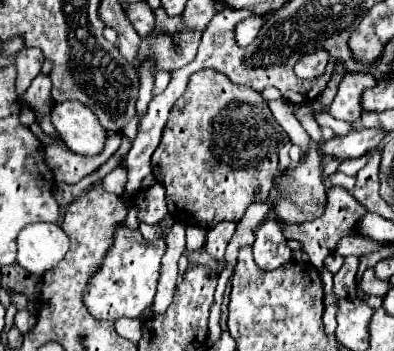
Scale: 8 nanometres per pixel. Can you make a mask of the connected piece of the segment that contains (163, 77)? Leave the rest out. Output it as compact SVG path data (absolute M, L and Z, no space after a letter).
M156 72L156 74L154 74L154 90L152 90L152 94L154 94L154 96L156 96L156 94L162 94L162 92L166 90L168 82L170 82L170 74L168 74L168 72Z

